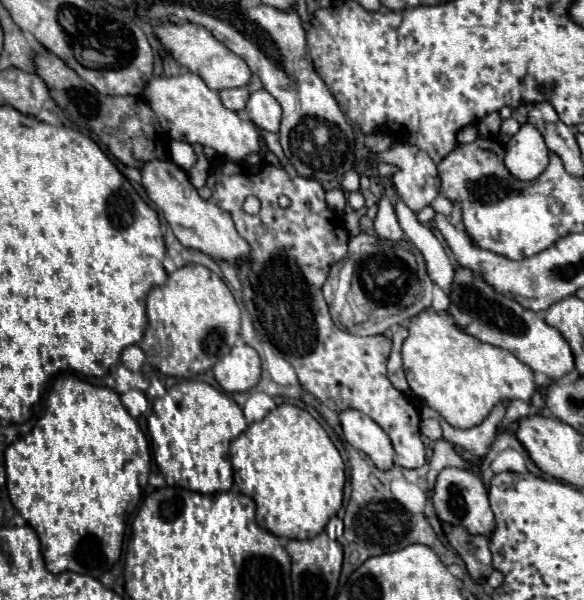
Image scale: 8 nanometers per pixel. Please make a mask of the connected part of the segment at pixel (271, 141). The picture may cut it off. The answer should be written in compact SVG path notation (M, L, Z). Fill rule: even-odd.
M262 129L259 130L260 130L260 135L262 136L262 140L264 140L264 143L266 144L268 149L271 152L273 152L282 163L284 164L290 163L288 158L284 155L283 149L279 142L279 135L276 133L267 132Z

